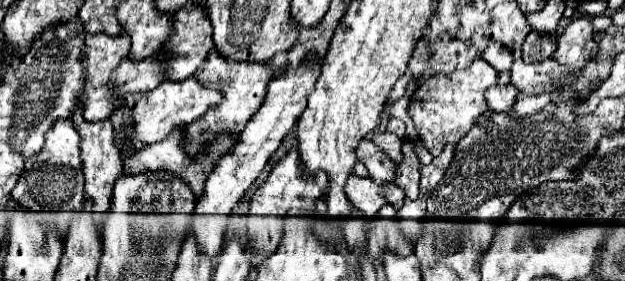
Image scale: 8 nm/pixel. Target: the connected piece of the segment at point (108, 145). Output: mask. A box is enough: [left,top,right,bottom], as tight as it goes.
[71,104,123,212]

